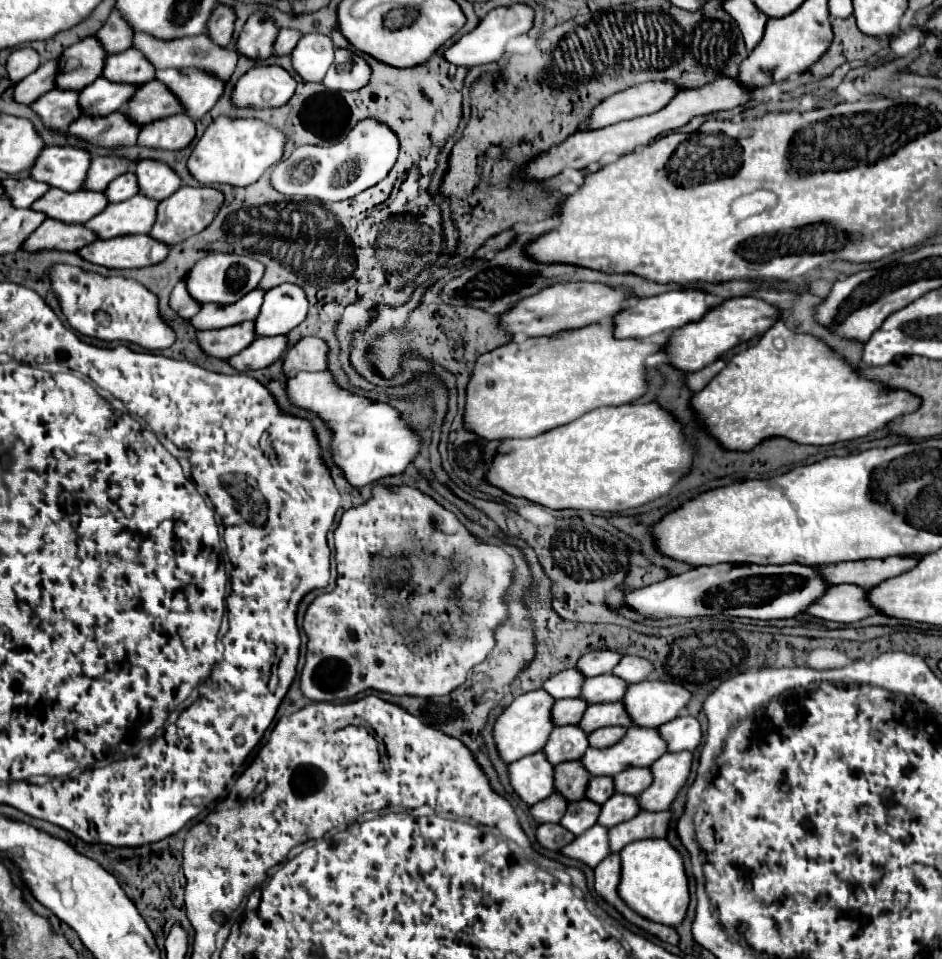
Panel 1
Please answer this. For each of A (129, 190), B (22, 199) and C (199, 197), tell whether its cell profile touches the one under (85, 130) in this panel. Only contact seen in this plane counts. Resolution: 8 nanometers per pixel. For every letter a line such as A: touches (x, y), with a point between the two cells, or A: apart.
A: apart
B: apart
C: apart

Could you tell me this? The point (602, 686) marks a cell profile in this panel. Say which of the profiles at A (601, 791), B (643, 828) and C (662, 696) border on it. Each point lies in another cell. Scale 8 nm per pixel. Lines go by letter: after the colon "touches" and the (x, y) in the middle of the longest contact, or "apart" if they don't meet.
A: apart
B: apart
C: touches (625, 692)

